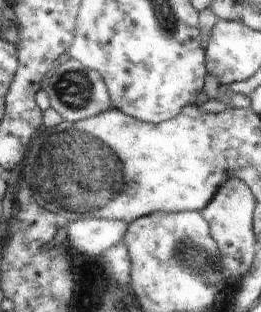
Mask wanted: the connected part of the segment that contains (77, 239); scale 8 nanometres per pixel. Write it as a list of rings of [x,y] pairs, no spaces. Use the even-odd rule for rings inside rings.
[[[103,218],[81,219],[67,225],[69,243],[75,245],[81,253],[101,255],[111,245],[121,242],[121,237],[127,231],[125,221],[108,220]]]

